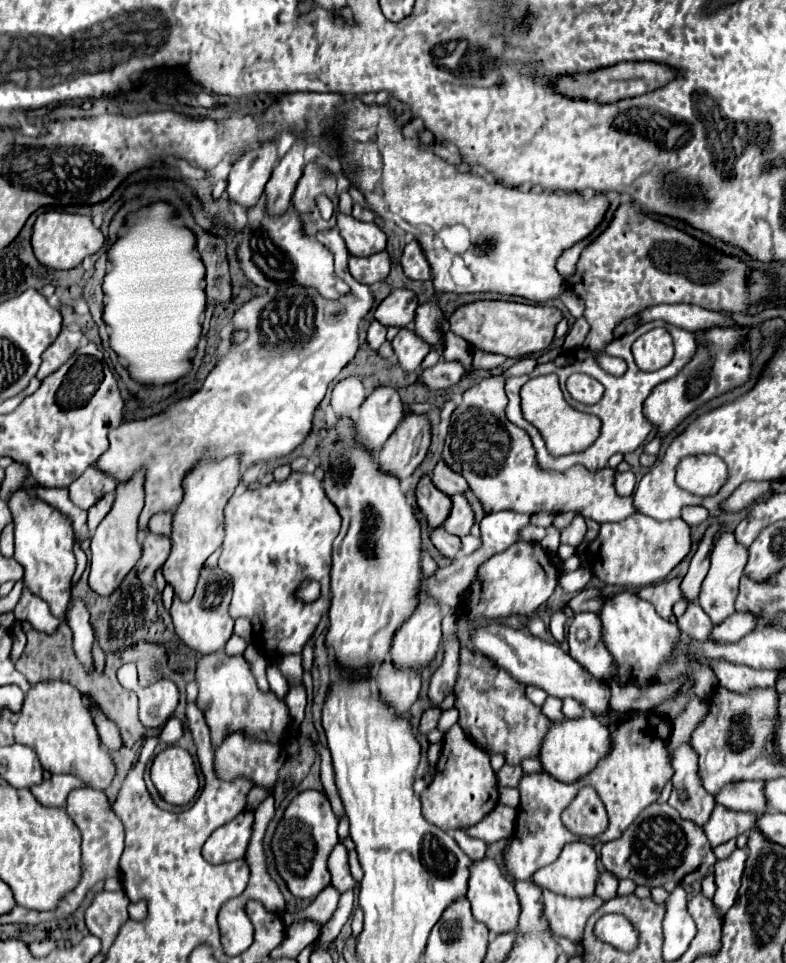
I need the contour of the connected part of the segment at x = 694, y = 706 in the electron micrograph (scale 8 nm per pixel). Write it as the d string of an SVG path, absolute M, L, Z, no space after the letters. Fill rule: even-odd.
M694 698L688 708L672 722L672 740L670 740L670 752L684 740L690 740L692 730L698 726L702 714L708 712L708 704L704 704L702 700Z

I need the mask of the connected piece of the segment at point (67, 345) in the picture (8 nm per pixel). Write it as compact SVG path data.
M64 326L60 336L54 340L54 344L44 352L36 378L44 380L52 372L56 372L62 364L66 364L68 358L72 356L72 352L76 352L76 348L80 346L80 342L82 342L82 332L78 328Z

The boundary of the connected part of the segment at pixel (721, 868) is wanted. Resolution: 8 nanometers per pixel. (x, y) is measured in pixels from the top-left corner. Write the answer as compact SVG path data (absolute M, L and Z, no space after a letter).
M736 850L732 856L726 860L718 862L714 866L714 878L716 878L716 894L714 894L714 904L720 908L722 914L734 904L736 892L740 888L740 878L744 872L744 862L748 854L744 850Z

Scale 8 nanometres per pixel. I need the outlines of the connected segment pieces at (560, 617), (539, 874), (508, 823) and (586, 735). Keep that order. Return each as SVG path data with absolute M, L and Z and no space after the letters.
M562 612L558 614L550 614L550 622L548 622L548 632L552 634L552 638L556 642L562 642L564 640L564 622L566 622L566 616Z
M570 842L562 848L556 862L536 870L534 884L568 898L584 898L594 894L598 868L596 852L584 842Z
M498 804L488 816L484 816L484 820L466 828L464 832L470 838L478 838L478 840L484 840L486 844L492 844L512 836L514 828L516 828L516 810L510 806Z
M592 712L580 716L580 718L564 718L550 722L550 728L542 740L542 748L538 752L538 760L550 776L554 776L560 782L576 782L584 774L588 774L600 756L604 756L610 750L610 736L608 736L608 726L604 726Z

